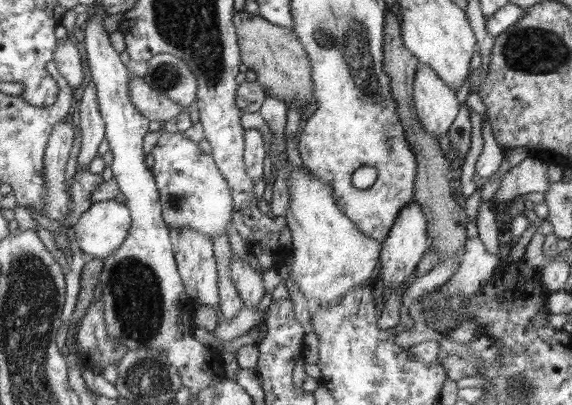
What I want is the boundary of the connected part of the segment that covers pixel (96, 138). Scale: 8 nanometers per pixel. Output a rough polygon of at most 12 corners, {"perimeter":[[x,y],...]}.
{"perimeter":[[89,81],[75,121],[81,128],[78,167],[106,140],[95,83]]}

